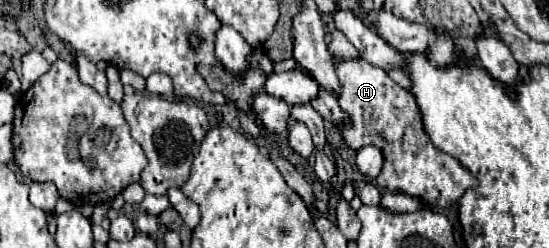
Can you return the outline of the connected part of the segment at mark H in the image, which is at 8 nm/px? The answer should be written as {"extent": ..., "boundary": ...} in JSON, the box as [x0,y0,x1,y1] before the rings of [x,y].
{"extent":[335,59,477,209],"boundary":[[[365,59],[335,61],[335,67],[341,81],[337,99],[351,117],[351,129],[341,129],[341,135],[355,151],[365,145],[375,145],[383,151],[385,165],[377,177],[379,189],[417,195],[429,207],[445,209],[457,203],[467,189],[477,187],[477,179],[455,157],[433,145],[423,129],[415,97],[407,89],[399,87],[383,69],[373,67]]]}

